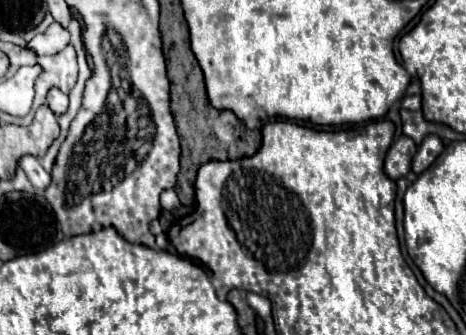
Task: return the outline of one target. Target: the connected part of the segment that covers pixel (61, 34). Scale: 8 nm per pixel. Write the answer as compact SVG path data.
M52 22L50 28L44 32L44 34L37 34L36 38L32 38L28 42L28 48L34 50L38 56L54 56L58 54L60 50L64 50L70 42L70 36L68 36L68 30L62 28L60 24Z

